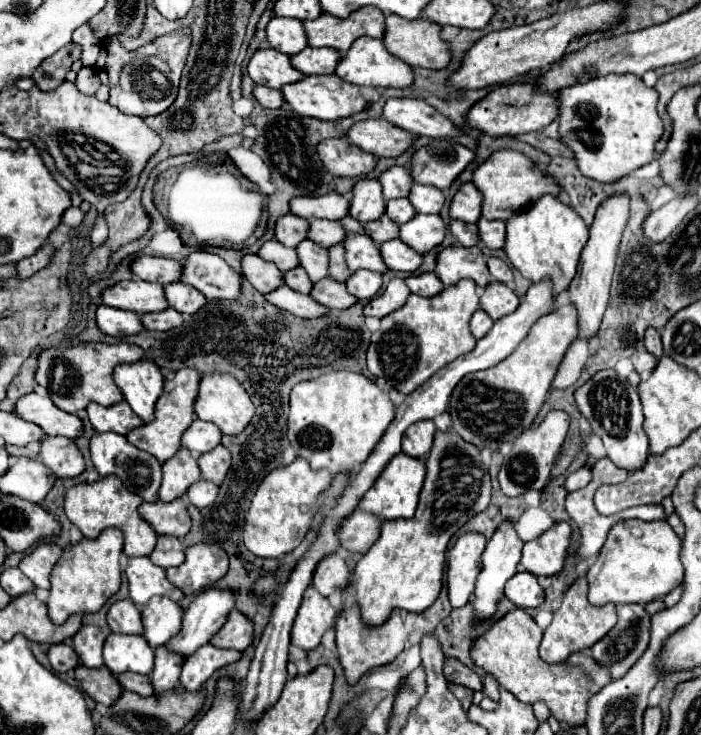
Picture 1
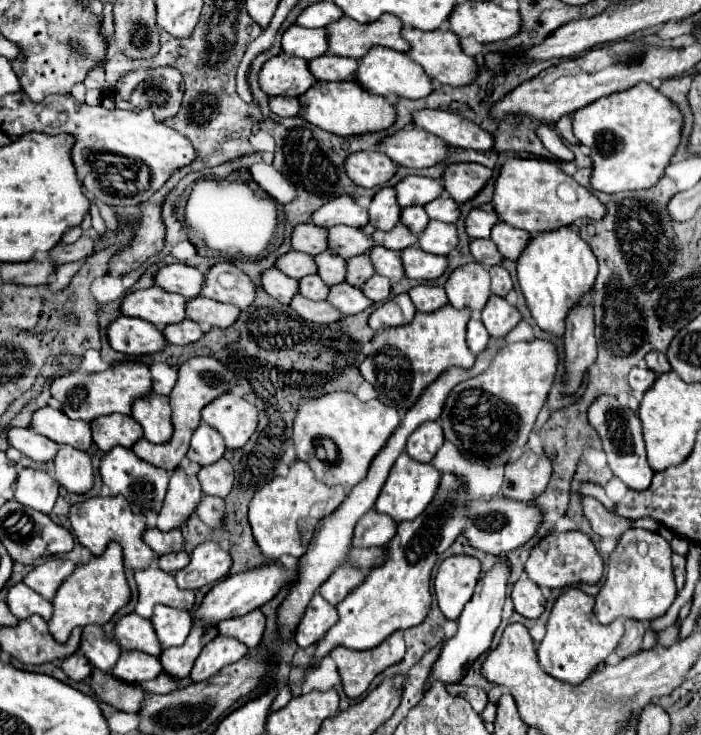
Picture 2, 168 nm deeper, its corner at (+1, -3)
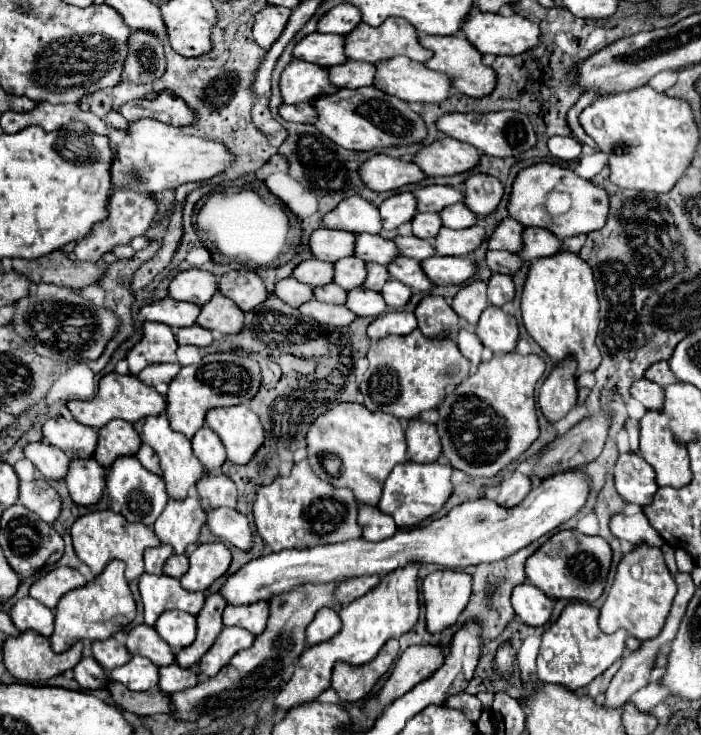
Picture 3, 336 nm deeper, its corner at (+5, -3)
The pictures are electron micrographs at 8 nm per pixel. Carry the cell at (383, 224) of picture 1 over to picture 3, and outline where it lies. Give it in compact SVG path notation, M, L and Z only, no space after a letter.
M396 236L392 240L394 240L394 244L398 244L398 252L402 256L408 256L414 260L424 260L424 258L430 258L436 254L430 240L422 240L416 236Z

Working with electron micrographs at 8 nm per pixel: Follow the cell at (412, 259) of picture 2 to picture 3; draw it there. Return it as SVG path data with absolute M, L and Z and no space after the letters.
M432 256L422 260L424 274L434 286L448 286L448 284L462 284L474 276L476 266L474 258L470 256Z

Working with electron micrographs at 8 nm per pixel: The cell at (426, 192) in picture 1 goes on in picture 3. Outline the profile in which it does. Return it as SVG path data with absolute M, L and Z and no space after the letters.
M462 202L452 204L450 208L446 208L446 210L438 212L438 214L442 216L442 226L446 226L446 228L460 230L460 228L468 228L468 226L474 226L476 224L474 212L470 212L466 208L466 204L462 204Z

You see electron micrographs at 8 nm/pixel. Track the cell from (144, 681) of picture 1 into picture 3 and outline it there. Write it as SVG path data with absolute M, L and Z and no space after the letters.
M170 664L160 668L160 680L158 680L158 688L166 694L172 692L180 692L186 690L190 686L194 686L198 682L196 674L192 670L184 670L178 664Z

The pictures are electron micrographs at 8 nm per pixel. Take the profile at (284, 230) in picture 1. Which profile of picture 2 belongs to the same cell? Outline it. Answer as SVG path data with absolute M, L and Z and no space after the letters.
M300 224L298 228L294 228L292 248L310 256L318 256L328 250L328 230L316 224Z

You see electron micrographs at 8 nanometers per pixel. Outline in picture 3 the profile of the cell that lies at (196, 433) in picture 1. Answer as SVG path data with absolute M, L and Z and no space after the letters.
M204 426L202 430L198 430L194 434L192 450L194 450L196 458L202 462L204 470L208 470L208 472L218 472L226 460L224 444L218 440L218 434L212 432L208 426Z

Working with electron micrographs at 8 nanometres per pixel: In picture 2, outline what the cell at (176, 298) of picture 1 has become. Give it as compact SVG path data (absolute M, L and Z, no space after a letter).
M198 296L188 302L188 312L186 316L198 324L210 324L216 328L228 328L232 326L238 316L240 308L234 304L224 304L224 302L214 302L210 298Z

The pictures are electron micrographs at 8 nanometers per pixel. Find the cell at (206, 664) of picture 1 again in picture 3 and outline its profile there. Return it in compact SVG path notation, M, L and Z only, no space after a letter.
M224 628L218 634L218 640L214 642L214 648L210 648L210 652L206 652L206 656L202 656L202 660L198 662L200 672L204 676L216 676L218 670L222 666L226 666L230 662L230 658L244 648L250 648L254 642L254 636L244 630L244 628Z

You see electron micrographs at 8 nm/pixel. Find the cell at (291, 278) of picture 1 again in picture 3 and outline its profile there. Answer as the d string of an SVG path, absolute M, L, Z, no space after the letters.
M330 282L330 284L324 284L324 286L316 286L314 298L320 300L320 302L328 302L328 304L344 304L346 290L342 290L334 282Z

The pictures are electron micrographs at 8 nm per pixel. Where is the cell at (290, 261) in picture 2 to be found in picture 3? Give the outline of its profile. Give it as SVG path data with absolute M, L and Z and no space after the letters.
M310 258L310 260L300 262L300 264L294 268L292 276L294 276L298 282L310 284L310 286L322 286L322 284L332 282L334 268L332 268L330 262L322 262L322 260Z

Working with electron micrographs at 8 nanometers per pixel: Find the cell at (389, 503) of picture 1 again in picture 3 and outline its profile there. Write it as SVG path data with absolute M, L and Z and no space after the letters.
M404 462L394 466L390 476L384 482L382 498L378 502L378 508L386 512L388 516L394 518L396 526L416 526L420 524L426 516L432 516L442 508L442 504L448 500L452 494L452 484L450 484L450 466L442 466L438 462L434 464L414 464L414 462Z

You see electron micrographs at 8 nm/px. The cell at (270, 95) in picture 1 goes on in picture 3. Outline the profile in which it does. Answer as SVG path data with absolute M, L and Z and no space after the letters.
M280 104L278 114L288 122L304 122L304 124L312 124L316 116L310 104Z

